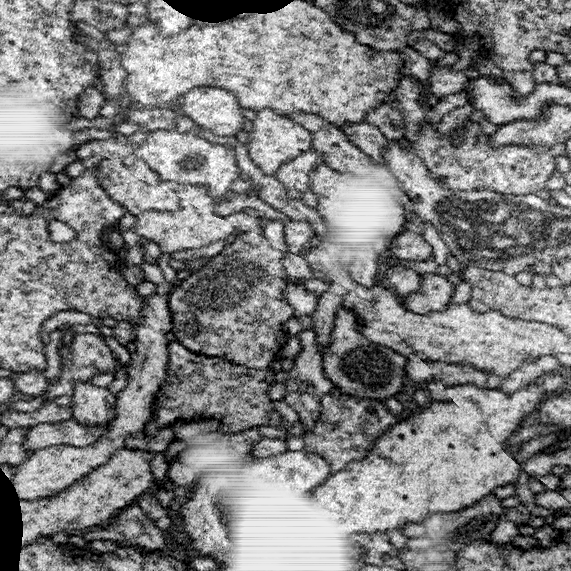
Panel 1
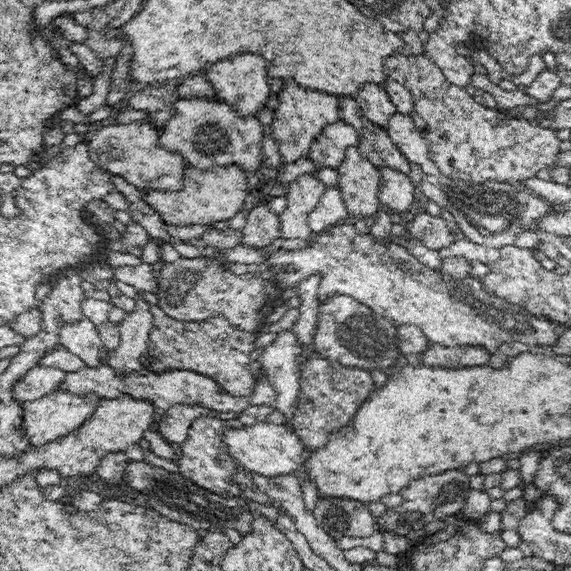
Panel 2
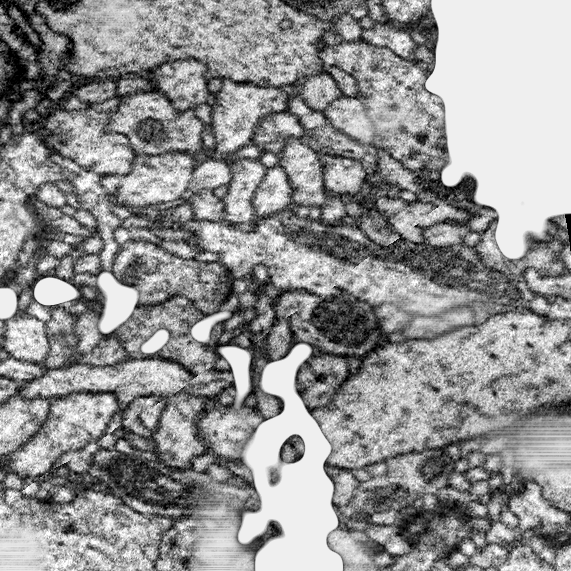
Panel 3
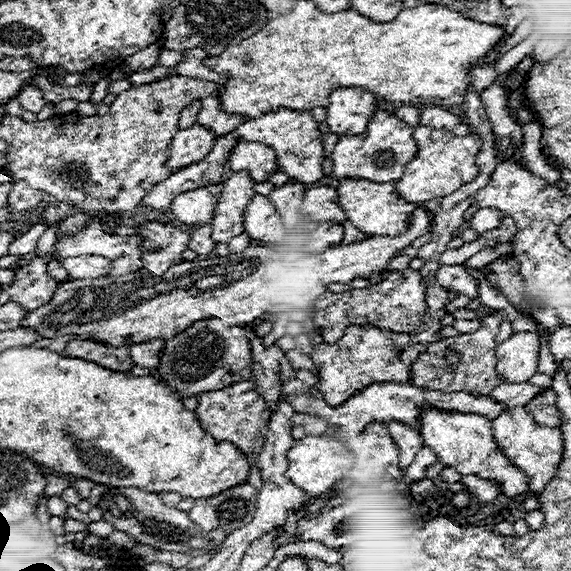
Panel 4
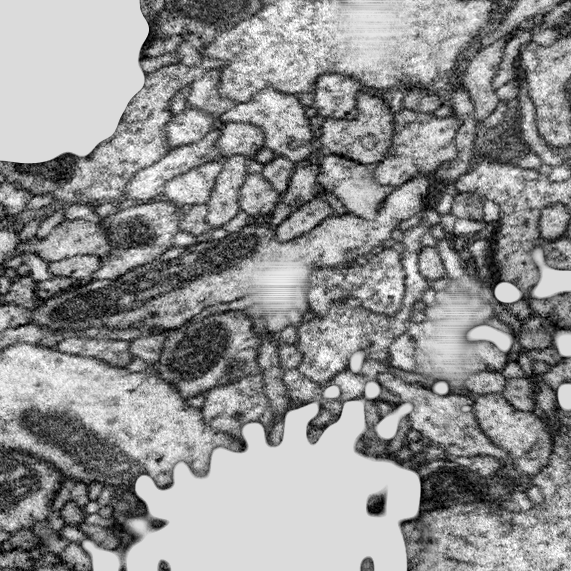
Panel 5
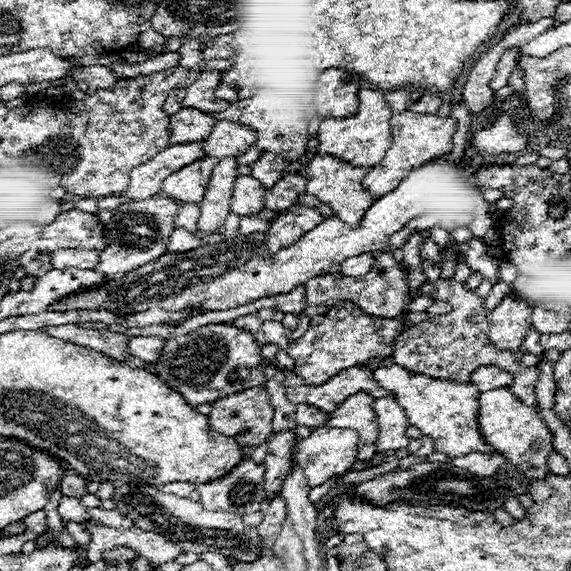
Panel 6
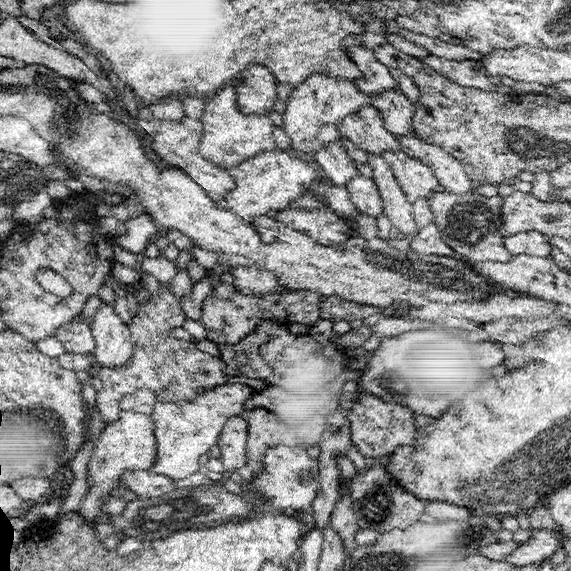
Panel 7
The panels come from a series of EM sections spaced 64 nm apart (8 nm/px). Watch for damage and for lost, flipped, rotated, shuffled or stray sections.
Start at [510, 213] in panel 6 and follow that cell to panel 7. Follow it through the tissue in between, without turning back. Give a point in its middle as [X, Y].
[69, 247]

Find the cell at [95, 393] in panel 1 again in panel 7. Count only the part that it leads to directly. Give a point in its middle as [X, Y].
[113, 341]

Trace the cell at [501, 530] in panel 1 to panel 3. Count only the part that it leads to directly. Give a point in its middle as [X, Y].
[459, 481]

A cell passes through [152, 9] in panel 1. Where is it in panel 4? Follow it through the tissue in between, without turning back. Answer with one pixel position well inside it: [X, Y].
[373, 2]

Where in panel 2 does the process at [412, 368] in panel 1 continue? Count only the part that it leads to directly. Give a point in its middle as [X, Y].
[410, 339]

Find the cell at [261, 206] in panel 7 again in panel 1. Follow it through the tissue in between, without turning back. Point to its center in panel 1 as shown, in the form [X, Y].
[199, 223]

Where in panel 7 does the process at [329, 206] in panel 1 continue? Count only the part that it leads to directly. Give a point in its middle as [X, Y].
[395, 204]

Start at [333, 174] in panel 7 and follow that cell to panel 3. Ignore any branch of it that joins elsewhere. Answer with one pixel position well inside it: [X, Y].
[247, 175]

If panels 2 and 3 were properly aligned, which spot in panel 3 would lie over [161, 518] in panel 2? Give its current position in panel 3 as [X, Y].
[131, 508]

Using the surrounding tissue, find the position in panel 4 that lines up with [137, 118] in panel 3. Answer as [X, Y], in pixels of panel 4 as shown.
[397, 145]

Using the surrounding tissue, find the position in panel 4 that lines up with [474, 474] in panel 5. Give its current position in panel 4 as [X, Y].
[481, 496]

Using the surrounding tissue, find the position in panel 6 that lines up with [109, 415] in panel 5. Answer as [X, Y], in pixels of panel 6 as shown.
[108, 409]

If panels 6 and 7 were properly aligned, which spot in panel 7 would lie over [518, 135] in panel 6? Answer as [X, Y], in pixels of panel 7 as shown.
[93, 153]

